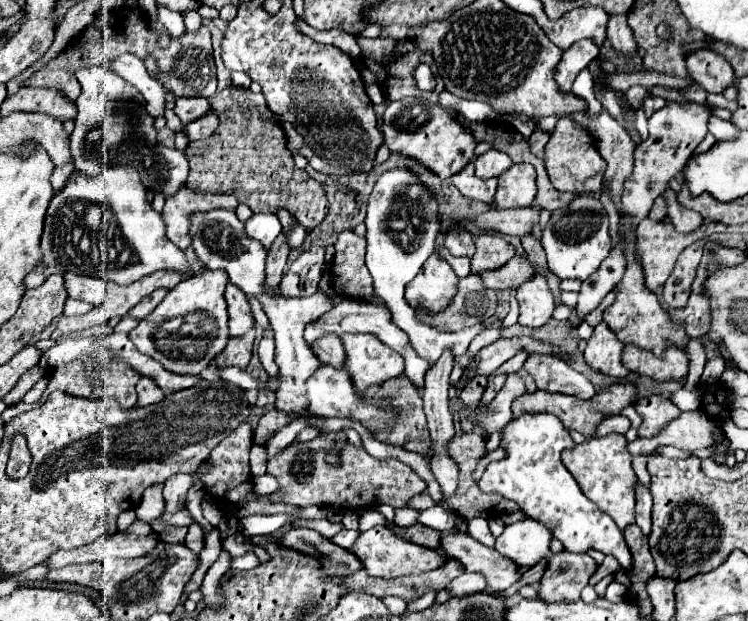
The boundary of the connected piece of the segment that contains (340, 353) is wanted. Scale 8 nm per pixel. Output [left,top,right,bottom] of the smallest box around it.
[312,334,346,368]

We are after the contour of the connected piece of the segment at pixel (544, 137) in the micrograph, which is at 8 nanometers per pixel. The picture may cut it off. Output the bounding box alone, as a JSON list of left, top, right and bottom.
[528,124,549,160]

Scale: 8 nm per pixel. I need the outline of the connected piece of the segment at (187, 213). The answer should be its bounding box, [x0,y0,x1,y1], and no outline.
[162,186,238,250]

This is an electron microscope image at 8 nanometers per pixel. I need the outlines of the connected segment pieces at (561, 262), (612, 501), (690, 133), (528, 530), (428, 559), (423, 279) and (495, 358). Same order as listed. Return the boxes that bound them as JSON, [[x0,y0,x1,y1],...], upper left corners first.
[[542,196,610,280],[562,434,636,530],[624,102,712,226],[496,518,554,566],[350,526,448,580],[406,252,458,312],[450,336,557,398]]

